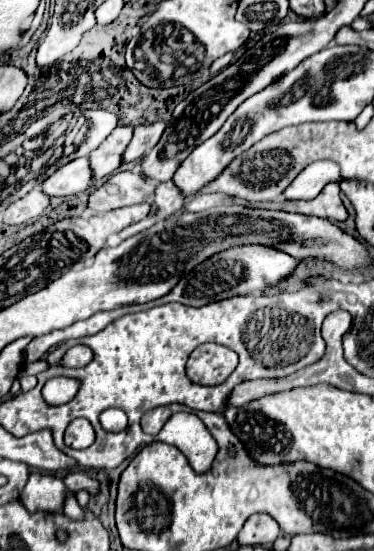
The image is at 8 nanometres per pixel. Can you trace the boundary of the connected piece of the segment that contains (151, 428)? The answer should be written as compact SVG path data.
M171 404L171 406L165 406L165 408L157 408L157 410L147 412L147 414L143 416L141 426L143 426L149 434L157 434L157 432L163 428L163 424L167 422L167 418L169 418L171 414L175 414L175 412L181 412L181 410L187 410L187 408L183 408L183 406L179 406L179 404Z

